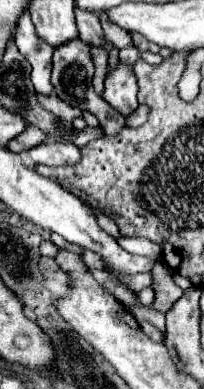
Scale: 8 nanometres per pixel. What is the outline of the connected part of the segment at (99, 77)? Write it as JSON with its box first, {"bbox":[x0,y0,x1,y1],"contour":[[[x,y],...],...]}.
{"bbox":[90,46,109,96],"contour":[[[90,46],[90,52],[95,64],[95,76],[93,76],[93,88],[97,92],[97,96],[103,96],[103,80],[107,76],[107,62],[109,62],[109,54],[107,48]]]}

